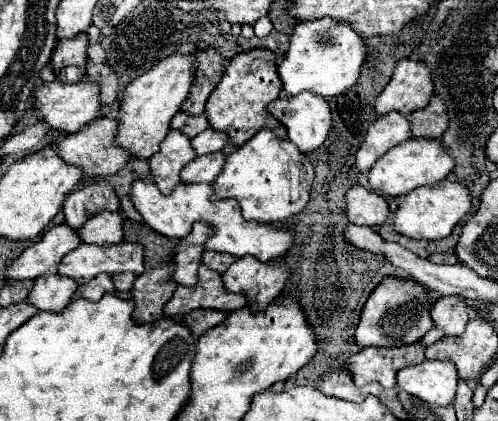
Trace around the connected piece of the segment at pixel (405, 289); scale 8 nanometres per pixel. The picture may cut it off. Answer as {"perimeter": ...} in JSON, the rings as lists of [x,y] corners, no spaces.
{"perimeter":[[[385,277],[369,295],[363,313],[361,323],[355,331],[355,341],[359,347],[401,347],[419,341],[431,327],[431,299],[429,291],[419,285],[413,279],[397,279],[397,277]]]}

